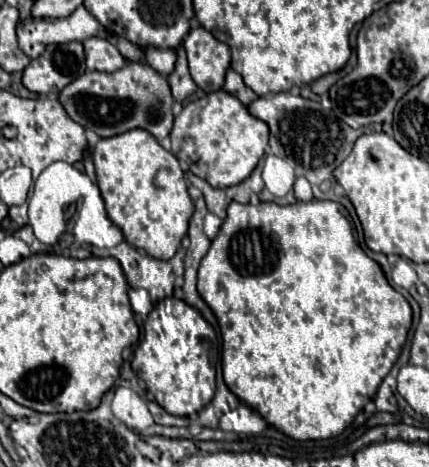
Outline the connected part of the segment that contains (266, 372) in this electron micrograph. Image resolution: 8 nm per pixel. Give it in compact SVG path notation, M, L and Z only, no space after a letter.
M308 201L308 203L294 203L280 207L276 203L256 203L256 205L242 205L242 203L230 203L228 217L224 219L218 237L212 241L208 253L204 255L200 269L198 269L198 287L200 295L204 295L204 301L214 311L220 333L222 333L222 373L224 381L230 387L230 391L246 401L250 407L256 407L260 415L286 433L292 439L298 441L310 441L310 439L328 439L340 435L356 417L356 413L364 407L366 401L370 401L382 383L382 379L388 375L392 365L396 363L402 345L406 341L408 329L412 325L412 309L408 301L394 291L384 273L380 271L380 265L370 259L360 245L356 243L352 235L352 227L348 219L342 215L340 205L334 201Z

